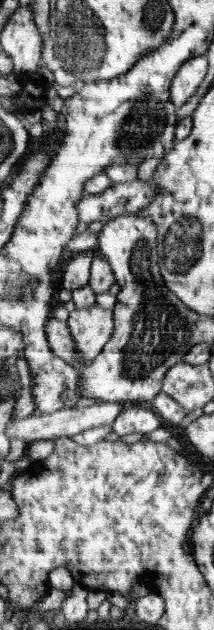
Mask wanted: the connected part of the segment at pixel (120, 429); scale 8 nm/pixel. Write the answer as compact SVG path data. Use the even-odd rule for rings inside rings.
M136 404L124 405L123 412L111 426L119 437L132 433L148 435L162 427L160 418L154 412L139 408Z

